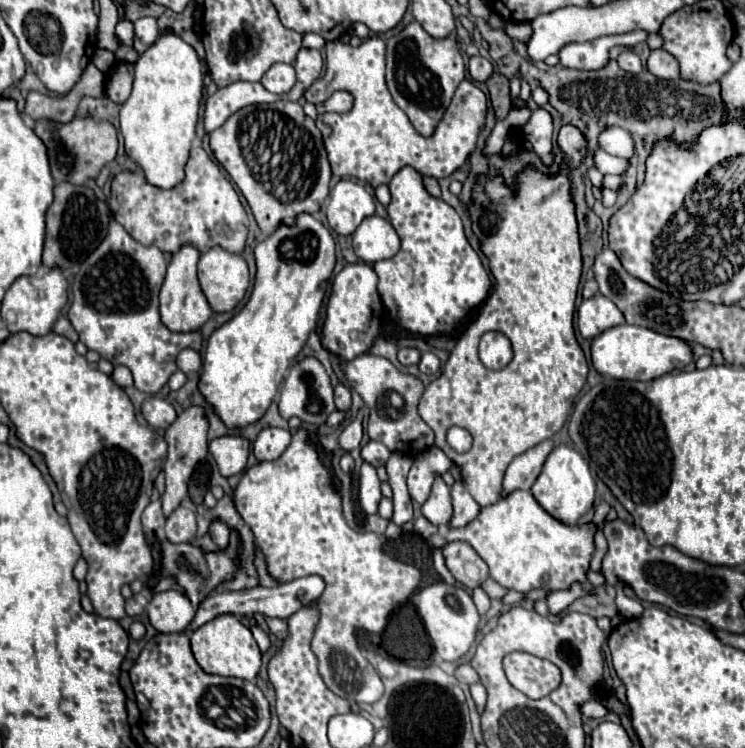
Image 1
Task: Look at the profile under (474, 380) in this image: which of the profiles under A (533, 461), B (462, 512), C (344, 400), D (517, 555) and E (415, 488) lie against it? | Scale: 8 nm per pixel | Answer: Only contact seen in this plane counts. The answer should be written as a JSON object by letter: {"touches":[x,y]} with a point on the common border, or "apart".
{"A":{"touches":[515,457]},"B":{"touches":[470,493]},"C":"apart","D":{"touches":[492,503]},"E":{"touches":[442,451]}}

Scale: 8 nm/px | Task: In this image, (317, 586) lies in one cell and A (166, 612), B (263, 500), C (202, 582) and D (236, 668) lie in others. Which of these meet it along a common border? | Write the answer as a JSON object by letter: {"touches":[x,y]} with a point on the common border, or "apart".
{"A":{"touches":[191,620]},"B":{"touches":[309,575]},"C":{"touches":[207,596]},"D":{"touches":[213,619]}}

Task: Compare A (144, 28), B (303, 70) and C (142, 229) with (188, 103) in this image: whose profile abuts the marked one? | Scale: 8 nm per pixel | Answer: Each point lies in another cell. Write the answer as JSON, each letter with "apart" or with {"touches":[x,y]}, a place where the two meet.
{"A":{"touches":[156,39]},"B":"apart","C":{"touches":[176,183]}}

